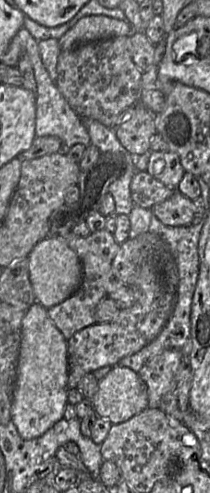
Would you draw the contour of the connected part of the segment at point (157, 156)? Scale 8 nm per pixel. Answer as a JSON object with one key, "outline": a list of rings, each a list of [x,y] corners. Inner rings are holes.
{"outline":[[[152,151],[146,171],[166,186],[176,189],[185,174],[178,154],[168,151]]]}

